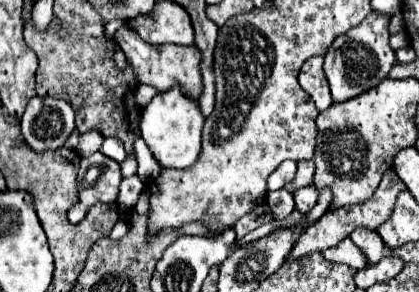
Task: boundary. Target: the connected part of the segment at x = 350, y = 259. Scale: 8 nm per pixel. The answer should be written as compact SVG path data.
M348 237L342 239L334 249L324 249L322 255L330 263L344 263L344 265L350 265L354 269L366 267L366 257L362 257L362 251L356 245L352 245L352 241Z

